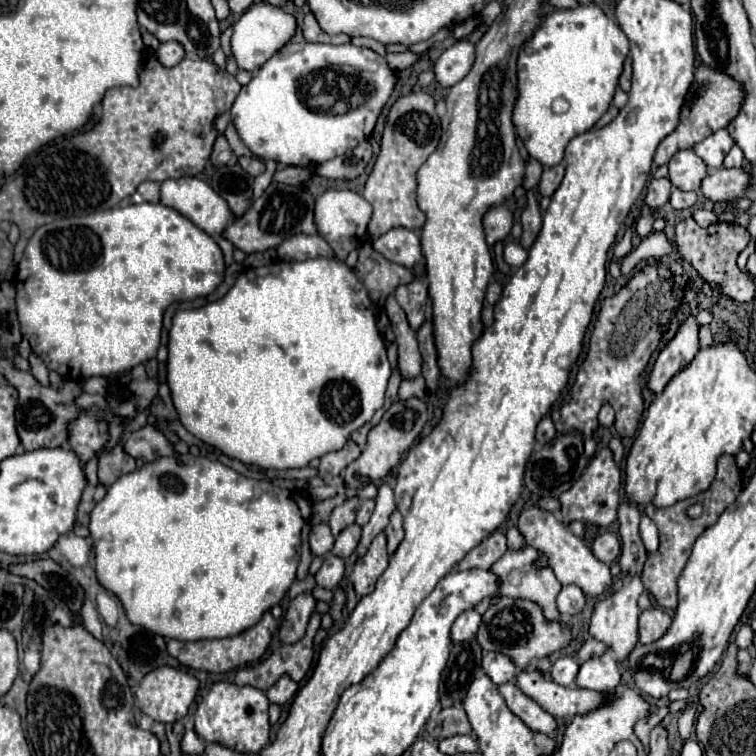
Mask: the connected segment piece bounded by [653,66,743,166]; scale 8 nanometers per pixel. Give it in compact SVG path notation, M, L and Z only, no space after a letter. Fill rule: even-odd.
M699 66L695 70L695 80L685 96L685 104L683 104L681 116L679 116L679 126L667 138L663 138L663 142L659 144L655 158L653 158L655 166L667 164L671 160L671 156L675 152L679 152L681 148L693 148L697 142L707 138L711 132L725 128L737 116L741 102L743 102L743 90L735 80L731 80L727 74L713 70L709 66Z

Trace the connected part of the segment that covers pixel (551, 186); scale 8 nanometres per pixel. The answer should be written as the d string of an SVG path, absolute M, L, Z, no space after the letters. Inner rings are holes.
M557 164L557 166L551 166L551 168L543 170L541 184L539 184L541 196L551 198L551 192L555 192L555 188L559 188L559 180L563 180L563 168L565 168L565 164Z

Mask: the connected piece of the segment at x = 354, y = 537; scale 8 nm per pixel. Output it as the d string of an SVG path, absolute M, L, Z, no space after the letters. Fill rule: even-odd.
M351 524L351 526L347 526L347 528L337 536L335 546L333 546L331 552L333 552L335 556L339 556L339 558L349 558L349 556L355 552L355 548L357 548L359 538L361 538L361 526L359 526L359 524Z

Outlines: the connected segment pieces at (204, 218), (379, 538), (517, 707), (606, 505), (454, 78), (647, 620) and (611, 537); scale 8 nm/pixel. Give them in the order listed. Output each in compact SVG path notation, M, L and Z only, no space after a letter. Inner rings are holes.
M195 176L161 182L161 204L181 212L209 236L221 234L231 218L227 202Z
M381 532L371 542L363 560L357 562L353 568L353 586L355 586L357 596L365 596L375 590L375 582L385 572L387 562L389 562L387 540L385 540L385 534Z
M513 682L499 686L501 696L505 698L507 708L531 728L531 732L541 732L545 736L555 738L557 736L557 722L555 718L545 712L537 702L533 702L529 696L525 696Z
M601 448L591 458L589 466L585 468L585 472L577 480L577 484L573 484L567 492L563 492L563 496L559 496L561 514L563 514L565 524L569 524L571 520L589 520L599 526L609 526L615 520L615 512L617 512L617 504L619 504L619 490L621 490L621 472L617 468L617 464L613 462L611 450Z
M467 38L449 46L437 58L437 62L433 66L437 82L443 88L455 86L459 80L463 80L463 76L467 76L467 72L471 70L473 60L475 60L475 46Z
M651 608L639 614L639 642L641 644L651 644L667 632L671 626L671 616L663 612L661 608Z
M605 532L605 534L599 534L595 540L591 540L589 548L591 548L591 552L597 560L601 560L605 564L611 564L621 552L621 542L615 534Z

